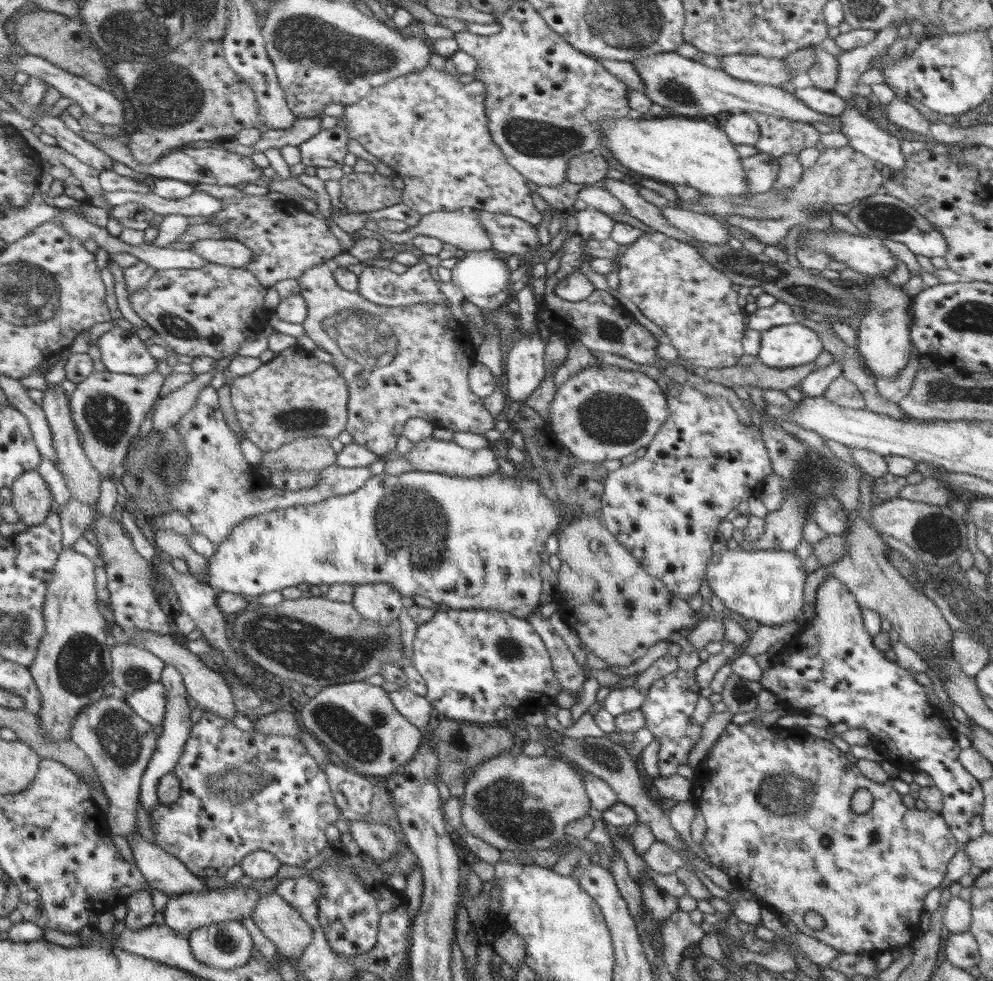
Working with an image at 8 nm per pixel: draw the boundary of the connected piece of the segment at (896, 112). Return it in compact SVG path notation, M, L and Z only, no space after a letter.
M896 97L890 101L885 108L885 113L892 124L896 124L896 126L900 126L904 130L910 130L910 132L918 132L924 138L931 136L931 123L904 98Z

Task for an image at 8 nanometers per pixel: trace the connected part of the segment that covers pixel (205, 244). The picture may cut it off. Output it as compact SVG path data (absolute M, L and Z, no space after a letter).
M233 239L200 240L192 244L190 251L206 263L244 268L251 262L250 250Z

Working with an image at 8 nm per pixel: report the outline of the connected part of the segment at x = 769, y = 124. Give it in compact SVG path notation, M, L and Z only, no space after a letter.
M746 112L759 126L760 138L756 141L758 153L782 158L784 154L797 154L814 148L820 142L820 132L812 125L790 118L780 118L762 112Z

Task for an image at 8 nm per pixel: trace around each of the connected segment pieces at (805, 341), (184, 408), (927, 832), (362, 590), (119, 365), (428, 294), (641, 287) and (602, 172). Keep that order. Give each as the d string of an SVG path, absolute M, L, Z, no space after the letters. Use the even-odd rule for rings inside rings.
M784 324L761 332L758 362L787 369L815 362L823 350L817 332L802 324Z
M209 374L196 375L194 380L162 397L152 412L151 432L162 434L164 430L168 430L168 426L176 425L184 413L190 410L200 389L204 389L210 381L211 375Z
M747 718L737 719L726 726L710 752L694 769L696 792L693 800L706 822L706 835L701 847L713 867L731 878L736 888L750 890L762 907L778 916L786 916L792 924L796 924L800 933L812 936L842 953L860 956L861 952L868 952L877 956L885 951L912 946L911 941L922 932L920 918L925 911L924 897L933 888L942 888L947 884L948 863L960 847L949 832L948 822L941 813L929 809L910 810L903 804L902 796L892 787L893 779L886 784L871 781L828 738L816 738L796 728L785 729L777 725L760 727L753 720L750 723ZM809 910L814 910L824 918L824 927L821 930L810 928L804 923L804 915Z
M384 582L354 586L352 604L360 616L372 624L386 626L399 618L403 609L402 596Z
M114 326L98 338L96 347L98 358L110 372L140 375L150 374L156 370L157 361L152 358L148 347L140 340L137 333L123 332L118 326Z
M420 260L415 266L408 267L405 272L397 274L388 268L378 268L371 265L364 268L360 274L356 292L359 292L362 298L376 303L377 306L406 307L428 302L428 304L443 304L444 307L450 309L450 301L438 287L436 280L432 279L430 268L428 264Z
M660 232L643 233L632 245L627 246L627 249L624 250L619 258L618 263L618 280L620 283L620 286L618 286L618 293L623 294L628 300L634 302L638 310L640 310L648 320L660 327L660 330L668 336L670 342L674 344L676 350L678 350L678 357L688 360L688 362L692 363L692 367L711 369L734 366L738 360L742 358L742 355L745 354L742 338L744 336L744 331L747 330L747 326L745 326L744 311L736 304L736 295L738 294L736 294L736 290L733 288L733 282L726 275L722 274L720 270L714 268L712 264L708 264L708 262L696 251L695 247L680 242L676 238L665 236Z
M584 152L568 159L565 180L574 184L594 185L606 178L609 167L597 152Z

